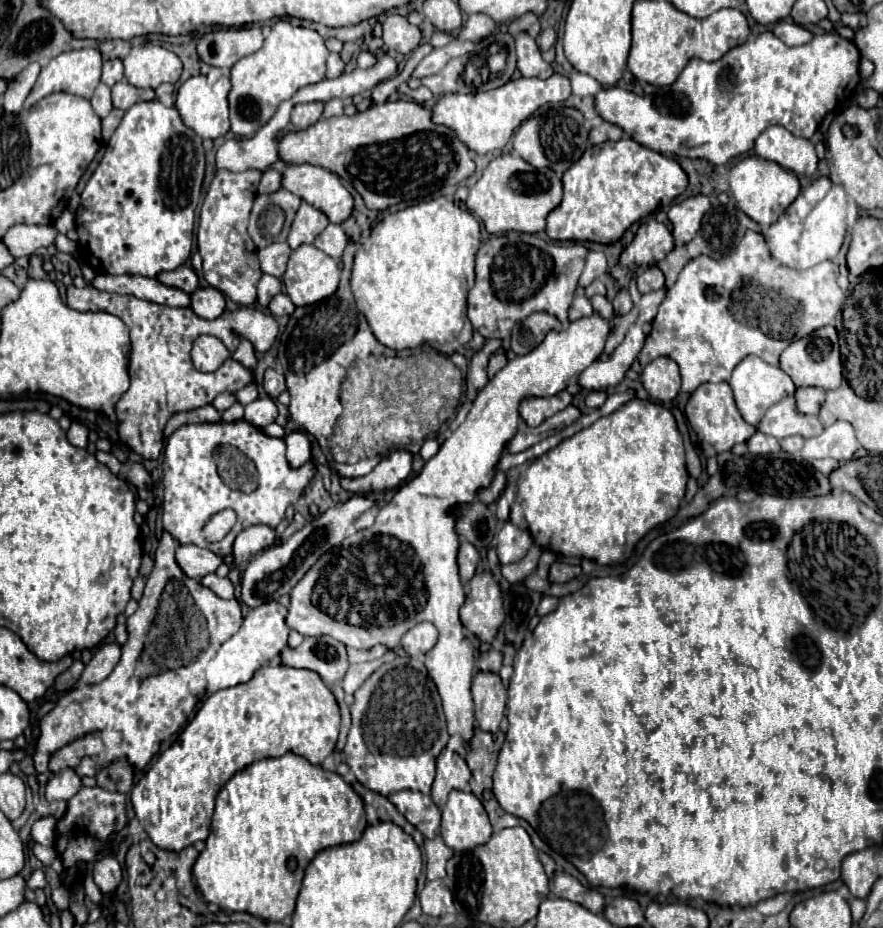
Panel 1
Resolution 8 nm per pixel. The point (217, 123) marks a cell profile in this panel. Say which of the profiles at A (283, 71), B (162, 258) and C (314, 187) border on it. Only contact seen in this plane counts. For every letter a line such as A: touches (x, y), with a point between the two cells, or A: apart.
A: touches (228, 103)
B: touches (186, 124)
C: apart

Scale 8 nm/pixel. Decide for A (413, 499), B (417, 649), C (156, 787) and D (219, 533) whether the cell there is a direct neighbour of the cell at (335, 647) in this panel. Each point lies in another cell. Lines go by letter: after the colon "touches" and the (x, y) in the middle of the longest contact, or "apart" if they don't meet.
A: touches (329, 636)
B: apart
C: touches (305, 668)
D: apart

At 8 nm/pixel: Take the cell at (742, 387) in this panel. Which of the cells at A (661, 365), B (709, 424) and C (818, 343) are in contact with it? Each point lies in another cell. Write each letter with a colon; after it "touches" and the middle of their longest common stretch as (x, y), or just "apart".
A: apart
B: touches (737, 407)
C: touches (788, 375)

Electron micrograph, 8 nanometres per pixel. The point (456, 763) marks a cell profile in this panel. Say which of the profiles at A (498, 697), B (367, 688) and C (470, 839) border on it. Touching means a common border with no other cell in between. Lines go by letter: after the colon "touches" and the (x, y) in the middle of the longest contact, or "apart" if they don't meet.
A: apart
B: touches (435, 770)
C: touches (451, 791)

